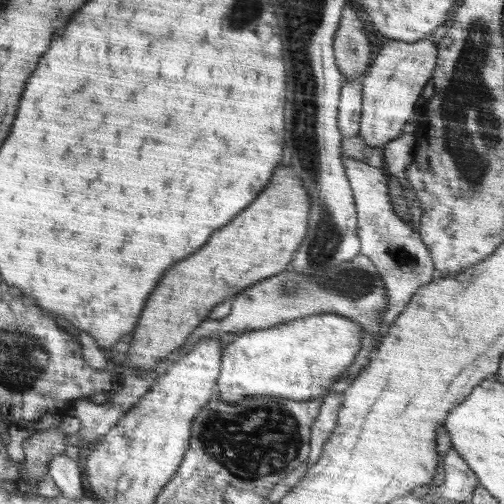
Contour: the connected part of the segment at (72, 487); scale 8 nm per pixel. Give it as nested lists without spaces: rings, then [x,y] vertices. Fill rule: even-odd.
[[[65,453],[58,454],[48,464],[48,476],[52,476],[61,495],[72,500],[82,500],[86,492],[82,487],[83,468]]]

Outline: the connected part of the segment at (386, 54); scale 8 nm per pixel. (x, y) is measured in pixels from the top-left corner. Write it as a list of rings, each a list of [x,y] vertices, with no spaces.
[[[435,36],[426,37],[414,44],[391,39],[375,56],[369,74],[362,82],[363,100],[358,132],[368,147],[382,147],[384,150],[386,143],[402,134],[402,128],[412,116],[420,92],[437,68],[436,56],[440,49],[436,48],[434,39]]]

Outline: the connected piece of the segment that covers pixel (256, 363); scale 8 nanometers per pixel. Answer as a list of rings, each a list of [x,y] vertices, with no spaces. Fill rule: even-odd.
[[[322,313],[319,315],[310,315],[304,319],[296,319],[289,323],[279,324],[276,327],[270,327],[267,329],[258,329],[257,331],[242,332],[234,340],[234,342],[228,344],[225,348],[224,358],[221,364],[221,375],[218,376],[216,393],[228,404],[234,404],[238,400],[242,400],[246,397],[258,396],[284,396],[284,398],[294,398],[296,401],[306,401],[310,399],[321,398],[322,395],[333,392],[332,386],[335,382],[341,379],[346,370],[349,370],[350,366],[353,366],[354,359],[357,358],[361,348],[363,346],[363,329],[356,321],[350,320],[346,316],[338,316],[336,314]]]

